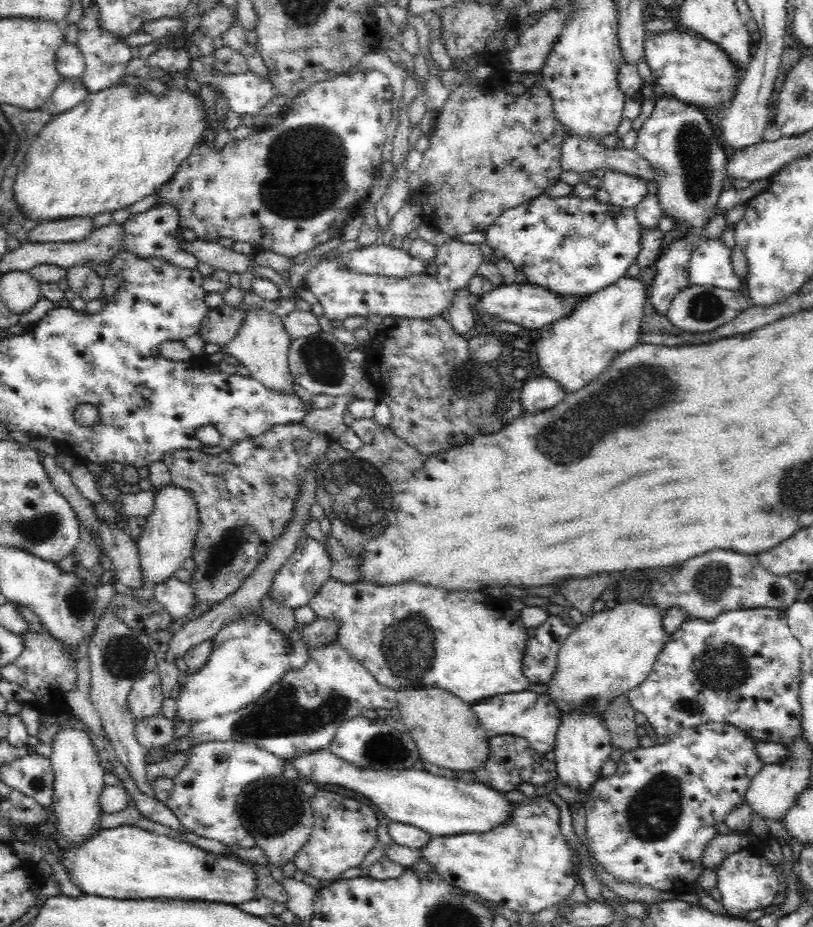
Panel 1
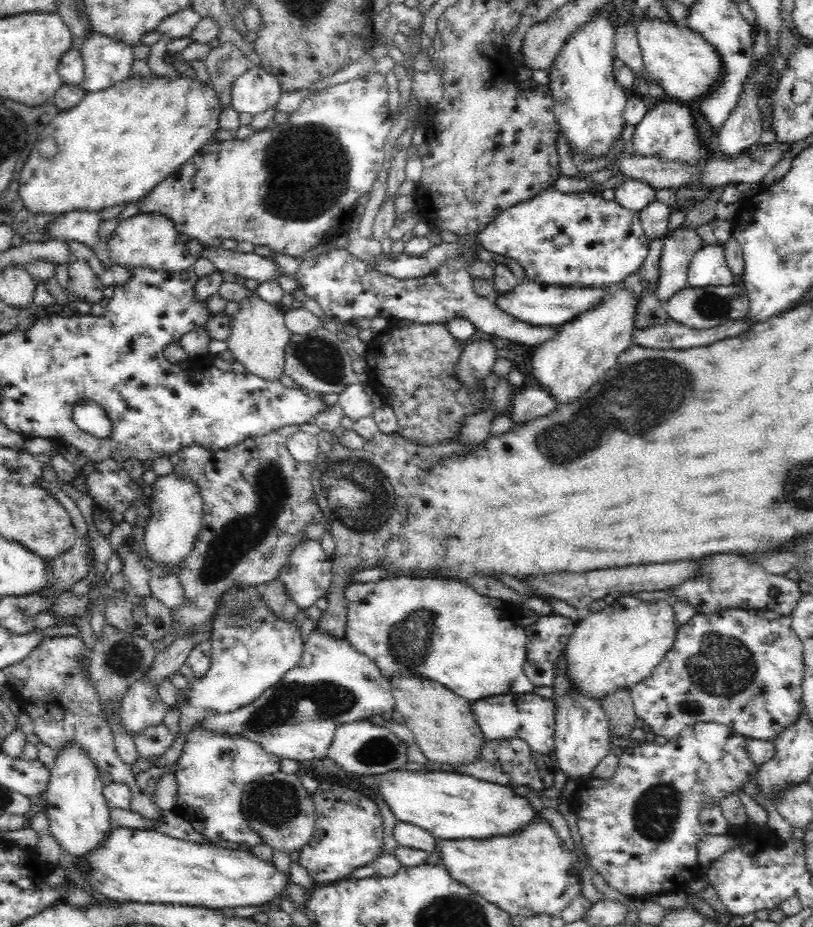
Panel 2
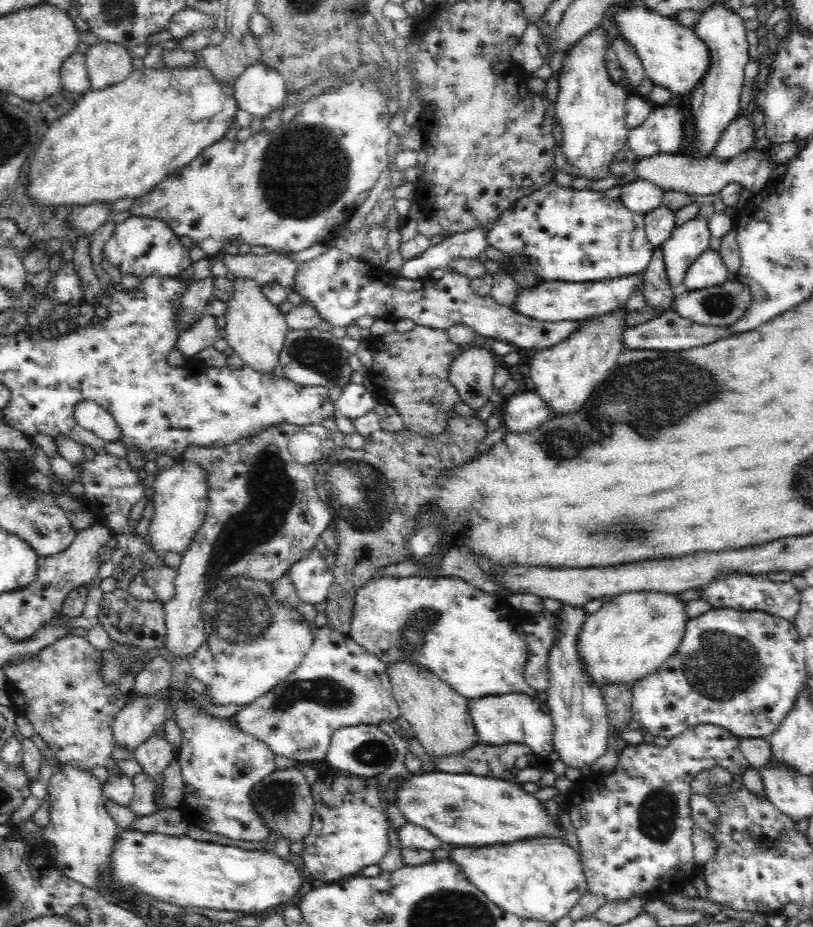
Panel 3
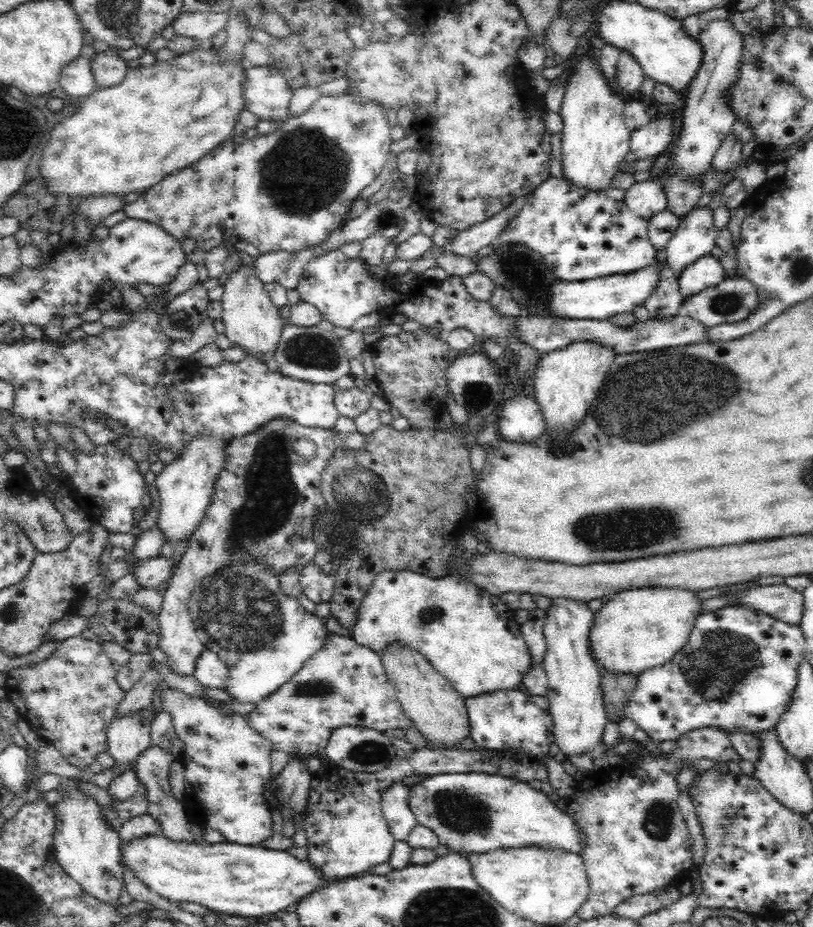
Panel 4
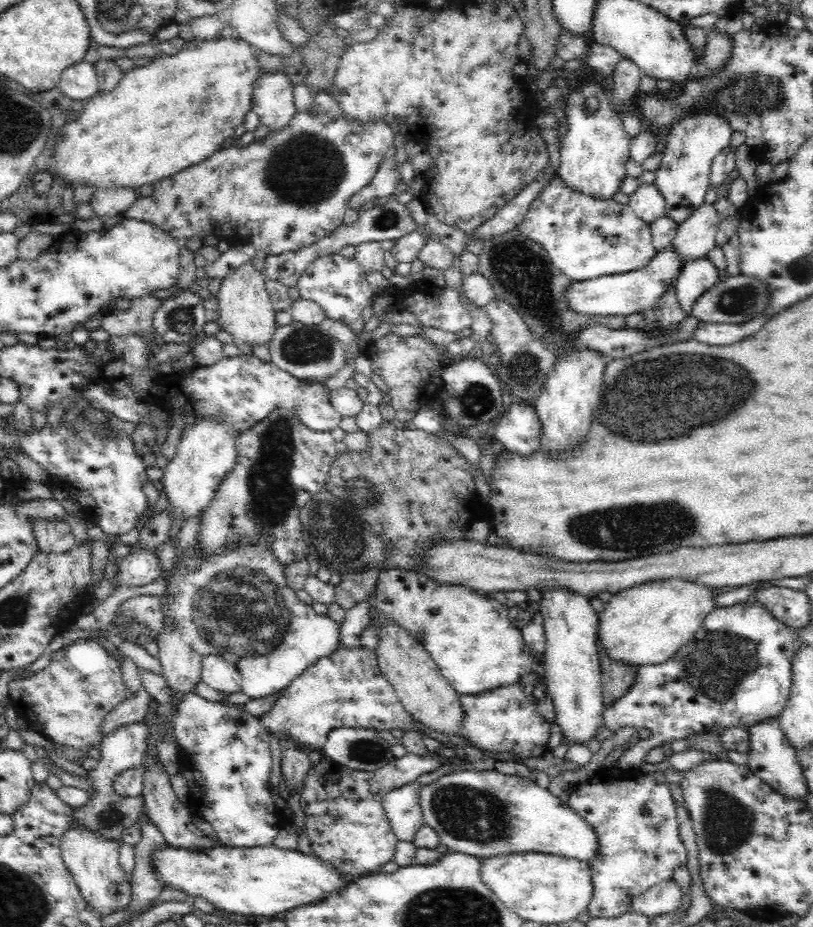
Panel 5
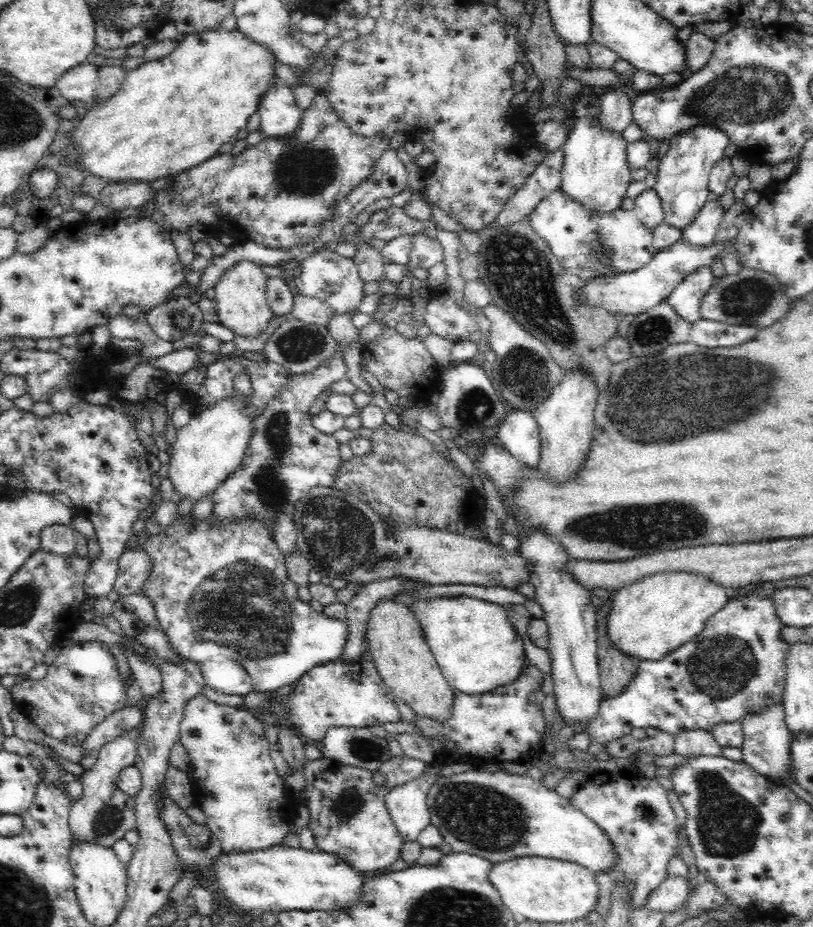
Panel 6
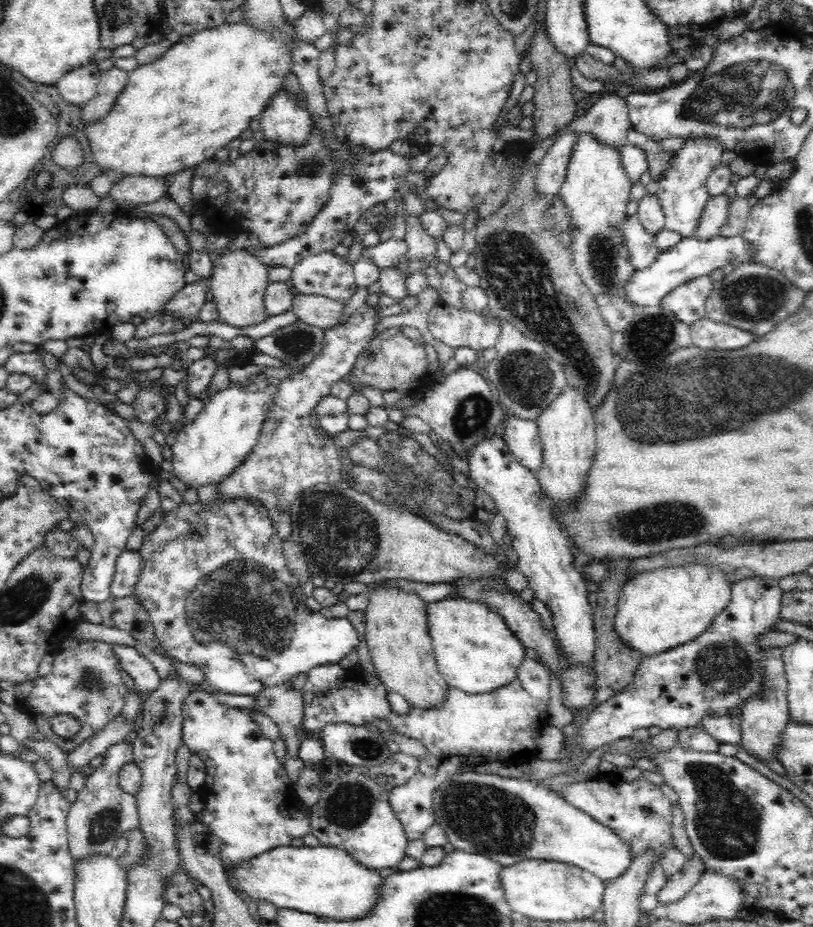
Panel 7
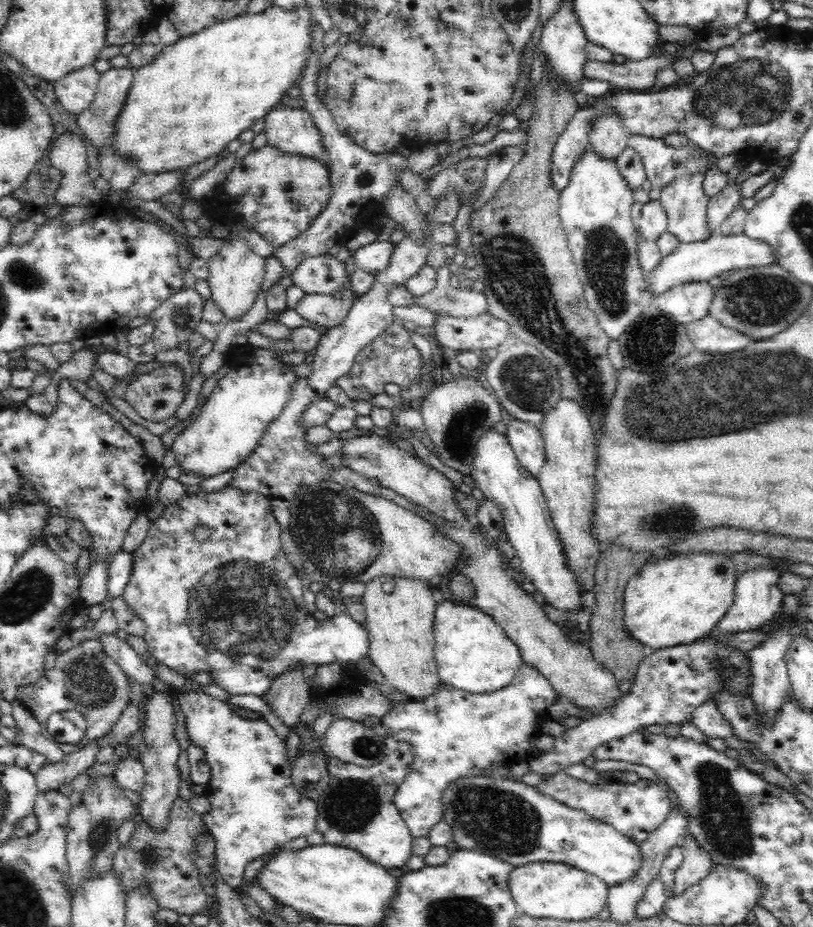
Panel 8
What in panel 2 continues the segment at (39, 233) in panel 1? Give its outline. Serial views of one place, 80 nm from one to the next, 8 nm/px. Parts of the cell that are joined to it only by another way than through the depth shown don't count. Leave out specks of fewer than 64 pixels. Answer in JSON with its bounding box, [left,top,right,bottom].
[46,211,110,262]

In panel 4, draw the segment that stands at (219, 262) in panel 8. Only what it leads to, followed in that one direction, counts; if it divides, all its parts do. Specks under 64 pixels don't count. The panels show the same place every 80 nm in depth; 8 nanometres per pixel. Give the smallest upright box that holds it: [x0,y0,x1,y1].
[221,266,287,364]

